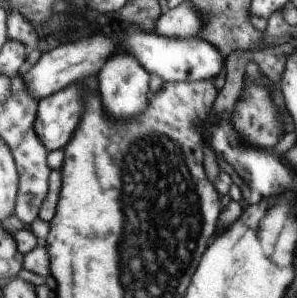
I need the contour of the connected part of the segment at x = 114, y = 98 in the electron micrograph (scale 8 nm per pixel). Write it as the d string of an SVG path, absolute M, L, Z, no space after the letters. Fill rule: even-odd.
M121 51L119 56L109 58L109 64L99 70L99 90L105 100L105 110L123 120L135 118L141 110L147 110L147 92L149 92L149 74L147 69L131 53Z

